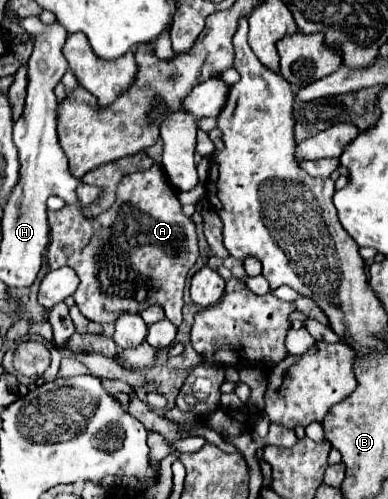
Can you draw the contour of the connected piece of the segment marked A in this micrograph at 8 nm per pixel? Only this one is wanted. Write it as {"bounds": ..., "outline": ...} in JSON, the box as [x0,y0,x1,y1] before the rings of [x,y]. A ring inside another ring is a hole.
{"bounds":[48,164,198,326],"outline":[[[156,164],[150,170],[128,174],[120,180],[116,190],[116,202],[110,210],[102,212],[98,218],[84,218],[80,214],[82,206],[88,206],[98,198],[98,188],[88,184],[78,186],[78,196],[82,202],[64,206],[60,210],[48,210],[48,222],[52,228],[52,250],[48,248],[48,264],[52,268],[70,266],[80,278],[78,290],[74,292],[76,306],[80,312],[92,322],[114,322],[120,314],[138,314],[146,306],[160,304],[166,312],[166,318],[180,326],[182,322],[182,290],[188,276],[188,270],[198,260],[198,238],[196,226],[190,222],[188,216],[182,214],[182,206],[178,202],[176,190],[166,182],[162,168]]]}

